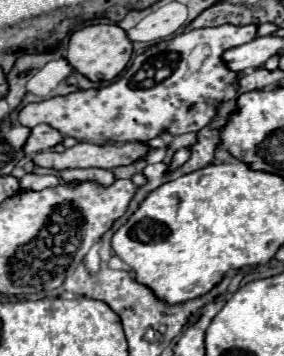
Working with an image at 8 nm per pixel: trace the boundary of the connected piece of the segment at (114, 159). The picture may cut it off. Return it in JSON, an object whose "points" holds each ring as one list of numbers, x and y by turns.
{"points":[[78,142,64,152,36,152,32,156,36,166,50,168,50,170,64,170,64,168,116,168,116,166,130,166,136,160,148,154,150,146,144,142,126,142,122,146,116,144,88,144]]}

